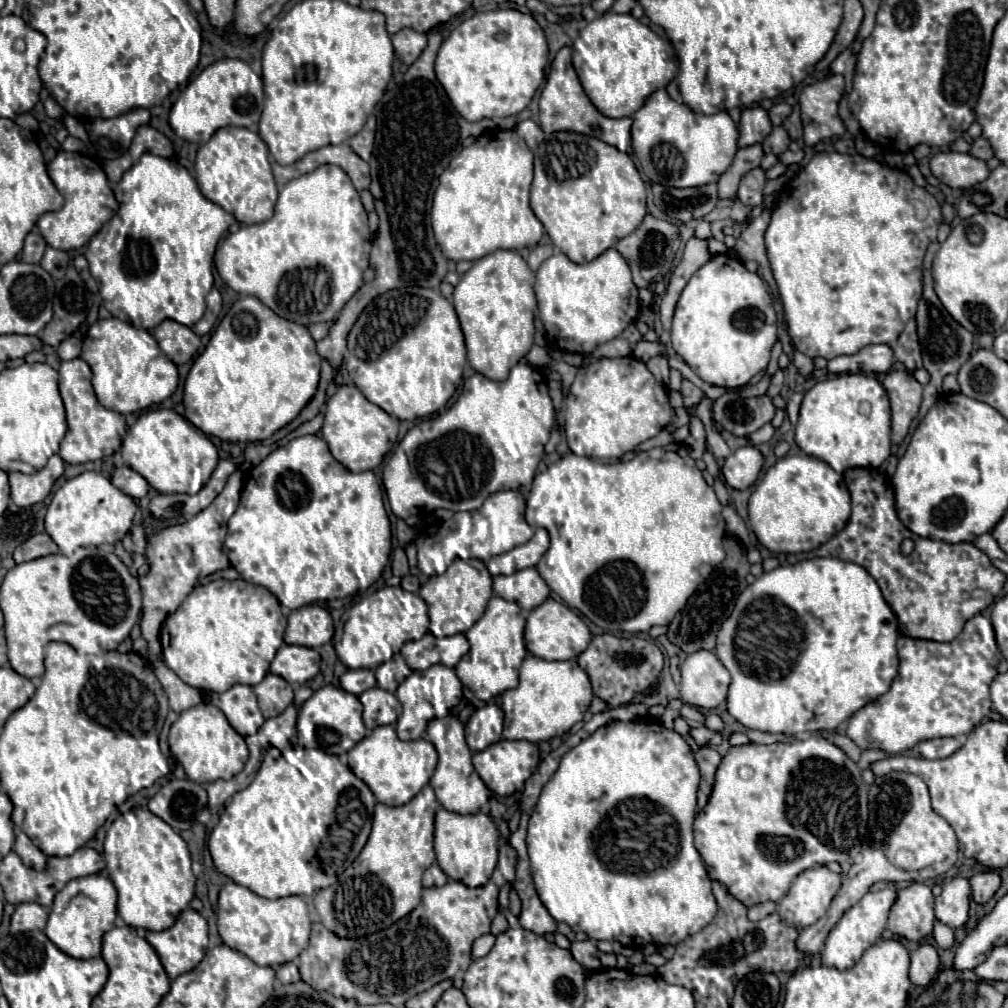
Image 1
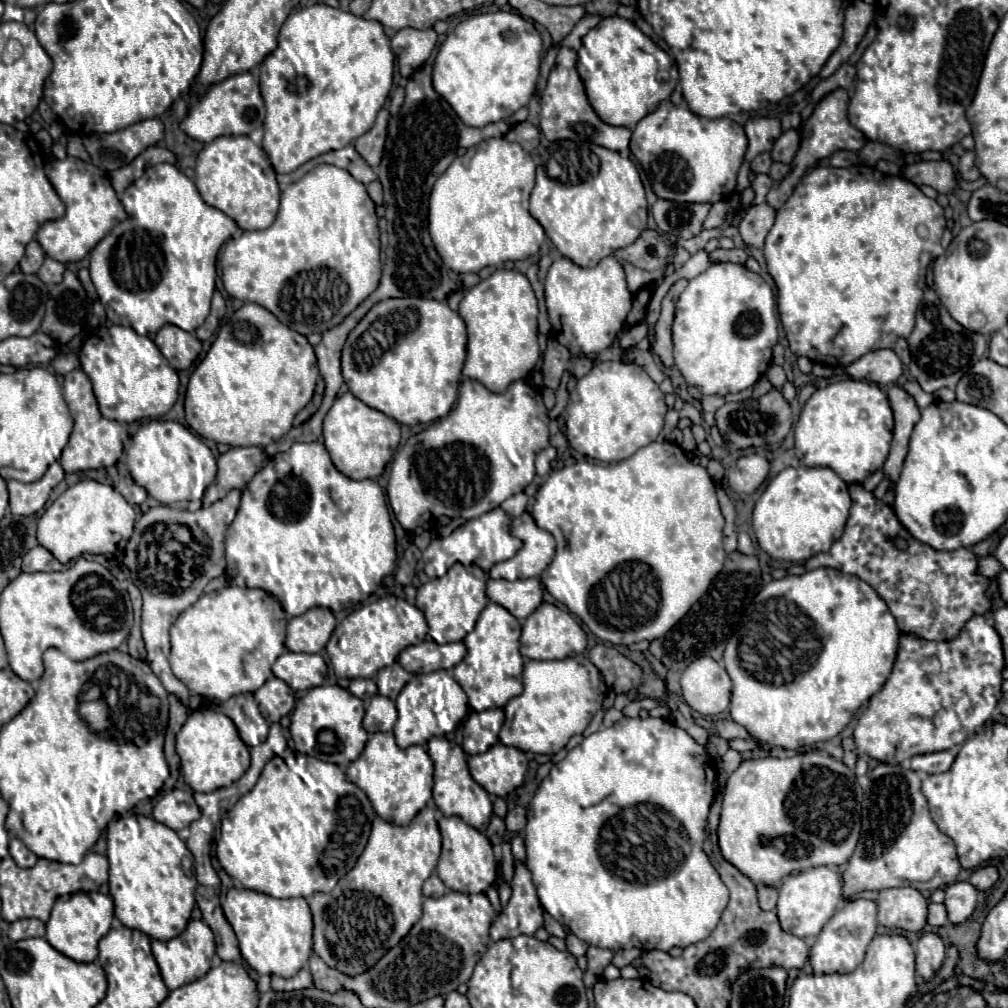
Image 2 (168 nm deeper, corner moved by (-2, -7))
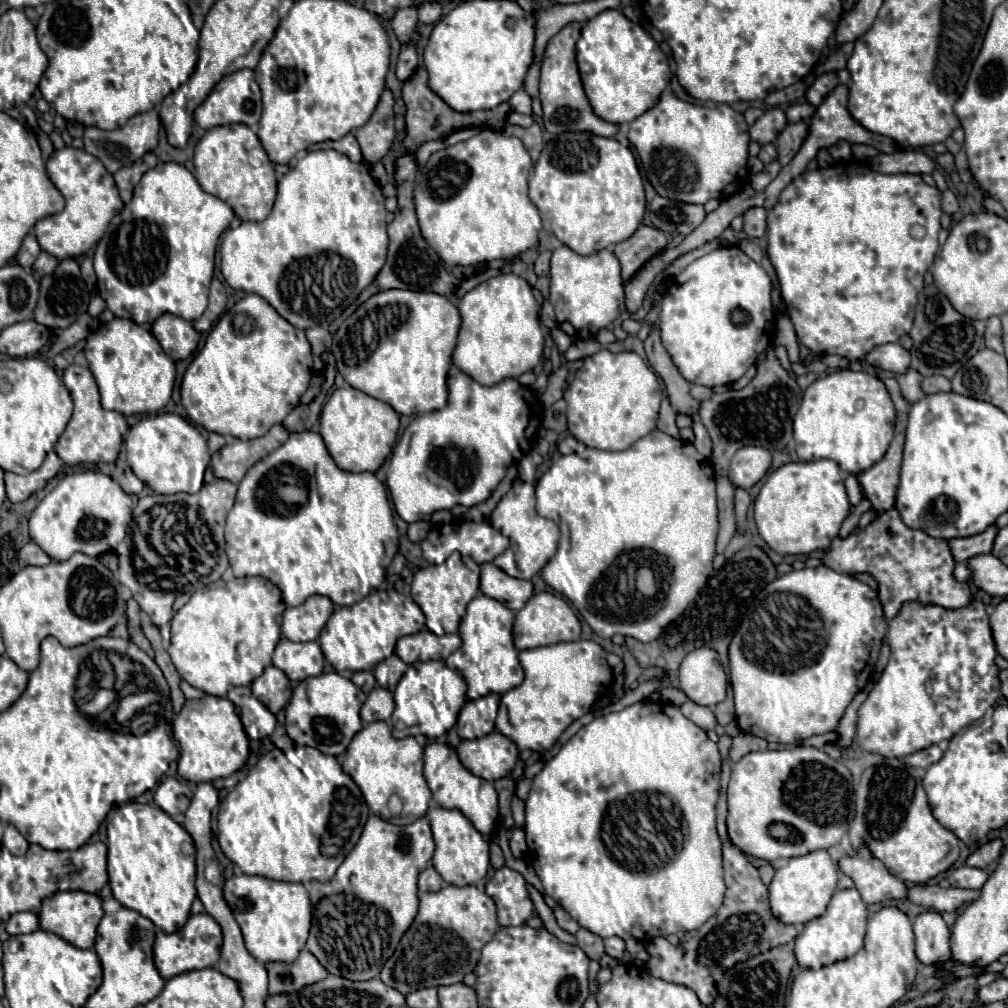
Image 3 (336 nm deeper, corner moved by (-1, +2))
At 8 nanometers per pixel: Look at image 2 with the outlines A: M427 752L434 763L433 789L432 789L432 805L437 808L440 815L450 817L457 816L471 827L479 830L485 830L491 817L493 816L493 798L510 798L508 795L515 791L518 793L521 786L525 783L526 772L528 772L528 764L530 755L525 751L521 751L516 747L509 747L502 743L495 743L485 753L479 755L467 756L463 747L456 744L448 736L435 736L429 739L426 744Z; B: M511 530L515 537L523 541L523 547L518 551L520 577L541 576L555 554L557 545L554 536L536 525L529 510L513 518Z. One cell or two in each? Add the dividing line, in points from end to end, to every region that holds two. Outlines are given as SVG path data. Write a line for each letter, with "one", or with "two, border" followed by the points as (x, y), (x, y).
A: two, border (467, 756), (466, 761), (469, 773), (492, 798)
B: one

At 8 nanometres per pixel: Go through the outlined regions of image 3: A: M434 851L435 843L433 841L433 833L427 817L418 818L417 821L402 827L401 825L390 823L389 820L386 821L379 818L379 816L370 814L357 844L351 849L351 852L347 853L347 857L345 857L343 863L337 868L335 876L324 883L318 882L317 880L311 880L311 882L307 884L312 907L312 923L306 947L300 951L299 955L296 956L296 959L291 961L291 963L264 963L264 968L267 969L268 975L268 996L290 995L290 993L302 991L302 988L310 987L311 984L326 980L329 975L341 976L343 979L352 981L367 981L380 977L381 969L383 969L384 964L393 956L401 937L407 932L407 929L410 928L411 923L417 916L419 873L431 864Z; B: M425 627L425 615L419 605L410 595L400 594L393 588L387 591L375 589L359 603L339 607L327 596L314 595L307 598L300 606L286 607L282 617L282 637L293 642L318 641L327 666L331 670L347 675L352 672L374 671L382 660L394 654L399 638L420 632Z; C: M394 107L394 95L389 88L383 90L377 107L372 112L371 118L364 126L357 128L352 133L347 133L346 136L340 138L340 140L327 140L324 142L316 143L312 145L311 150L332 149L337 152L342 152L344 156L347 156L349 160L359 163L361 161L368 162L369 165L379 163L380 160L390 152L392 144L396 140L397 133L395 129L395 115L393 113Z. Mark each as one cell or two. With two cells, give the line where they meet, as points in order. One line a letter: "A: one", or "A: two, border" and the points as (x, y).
A: two, border (305, 947), (318, 961), (329, 974)
B: two, border (336, 606), (320, 630), (318, 640)
C: two, border (353, 132), (358, 146), (364, 160)

